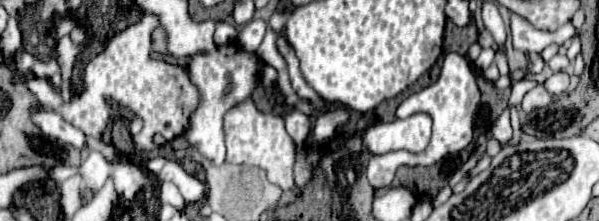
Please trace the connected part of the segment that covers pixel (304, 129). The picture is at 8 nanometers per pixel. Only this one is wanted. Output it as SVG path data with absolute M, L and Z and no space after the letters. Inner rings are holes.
M292 111L292 113L286 115L286 131L290 133L290 137L292 137L298 145L308 139L310 127L312 127L312 121L310 117L306 117L304 113Z

